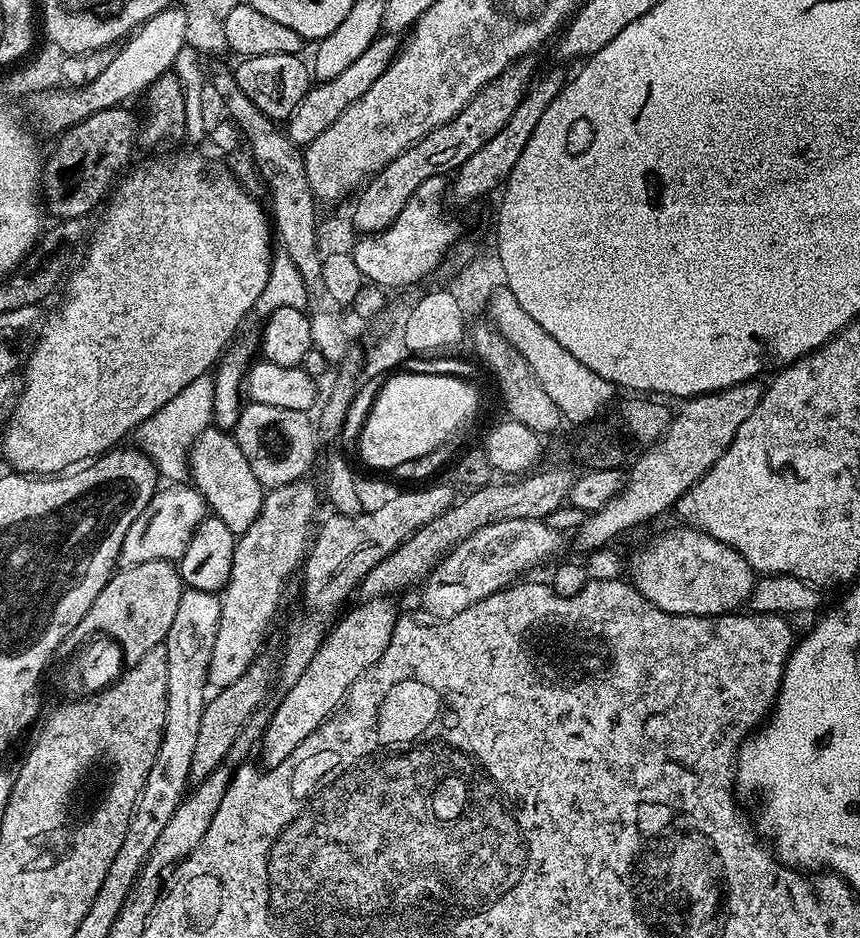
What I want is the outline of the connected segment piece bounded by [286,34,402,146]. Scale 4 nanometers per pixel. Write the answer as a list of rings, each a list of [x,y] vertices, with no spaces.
[[[396,34],[377,36],[373,44],[366,46],[366,51],[357,58],[354,66],[342,70],[342,74],[338,74],[338,78],[325,80],[309,87],[302,102],[298,102],[294,114],[290,114],[286,121],[286,135],[290,137],[292,143],[297,146],[310,145],[314,142],[314,138],[318,138],[318,134],[322,134],[322,130],[330,130],[330,126],[334,126],[334,122],[338,122],[342,110],[346,110],[354,102],[358,102],[358,98],[362,98],[362,94],[366,94],[366,90],[370,90],[370,86],[374,86],[374,82],[378,82],[378,78],[382,78],[386,66],[390,66],[390,62],[402,47],[400,39],[401,37]]]

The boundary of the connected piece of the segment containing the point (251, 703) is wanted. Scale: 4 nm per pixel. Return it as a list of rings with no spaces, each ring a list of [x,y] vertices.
[[[257,658],[236,682],[232,682],[225,688],[219,689],[219,691],[215,693],[217,696],[214,697],[213,700],[211,697],[211,699],[205,703],[204,709],[202,710],[202,723],[198,729],[198,739],[196,745],[194,745],[194,758],[190,762],[190,781],[193,785],[200,784],[215,768],[221,767],[221,765],[228,760],[230,746],[234,746],[234,738],[238,738],[238,734],[242,734],[246,722],[265,703],[264,699],[267,698],[268,691],[271,690],[272,684],[274,688],[274,681],[277,679],[277,676],[278,668],[275,663],[272,665],[268,660]]]

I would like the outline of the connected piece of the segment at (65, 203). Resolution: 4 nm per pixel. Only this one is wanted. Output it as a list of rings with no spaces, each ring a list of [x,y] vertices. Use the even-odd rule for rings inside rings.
[[[121,106],[98,110],[98,114],[90,114],[90,118],[67,128],[57,139],[60,141],[57,142],[56,149],[49,156],[47,153],[42,164],[42,200],[49,213],[52,211],[60,220],[73,220],[79,216],[87,217],[88,212],[101,207],[102,201],[133,163],[132,147],[135,149],[138,144],[138,116],[130,109],[131,107]]]

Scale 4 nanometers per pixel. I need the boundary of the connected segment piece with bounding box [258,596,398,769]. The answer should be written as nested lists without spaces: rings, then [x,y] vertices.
[[[386,596],[363,599],[357,608],[345,611],[327,629],[322,646],[318,646],[318,654],[314,654],[310,666],[306,666],[302,678],[286,689],[276,709],[271,709],[268,725],[258,744],[265,769],[286,762],[286,758],[290,758],[294,750],[298,750],[298,746],[302,746],[302,742],[306,742],[306,738],[310,738],[310,734],[321,728],[339,709],[356,679],[386,654],[386,646],[390,646],[398,619],[394,601]]]

